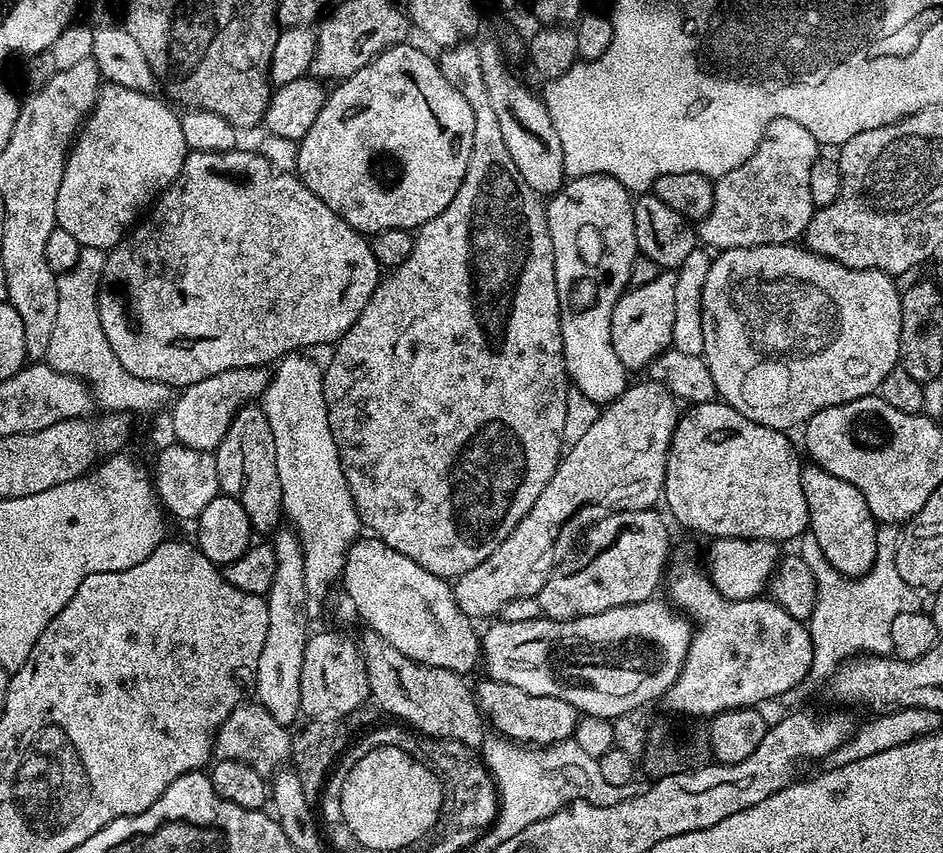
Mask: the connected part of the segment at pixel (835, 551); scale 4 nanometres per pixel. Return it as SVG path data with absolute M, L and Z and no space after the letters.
M811 462L801 467L800 481L802 494L806 494L808 528L816 535L820 555L828 559L828 565L845 578L859 578L872 571L878 524L866 506L866 498L850 482L834 478L834 474Z

